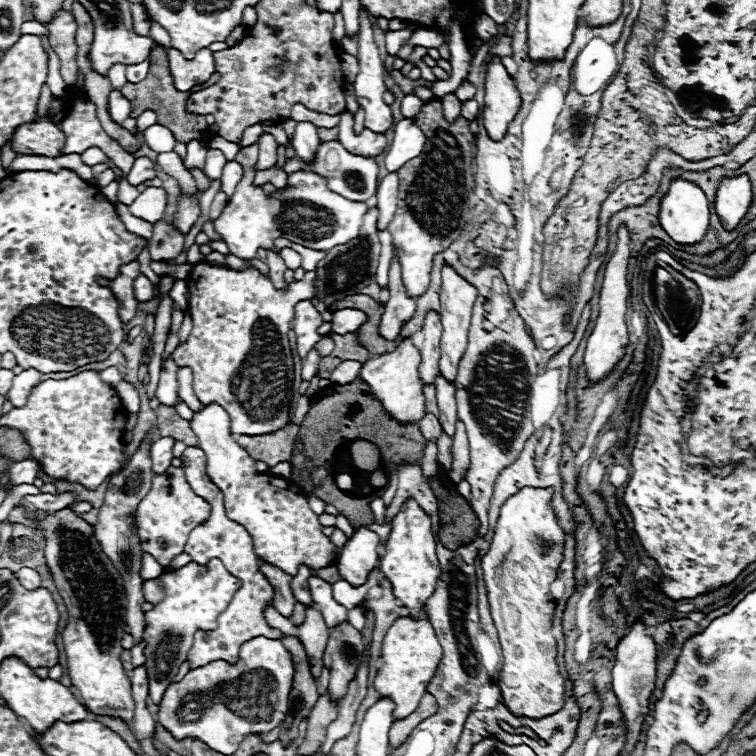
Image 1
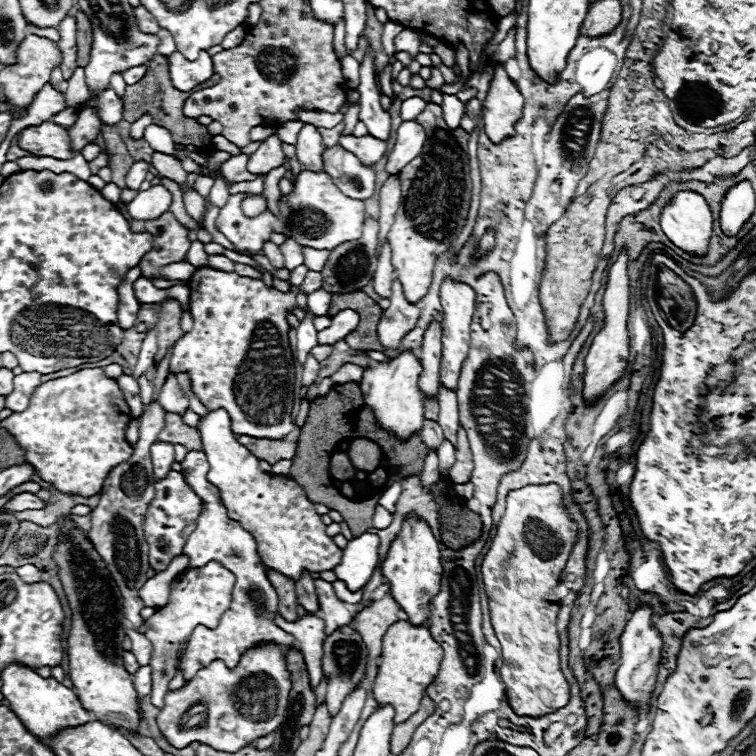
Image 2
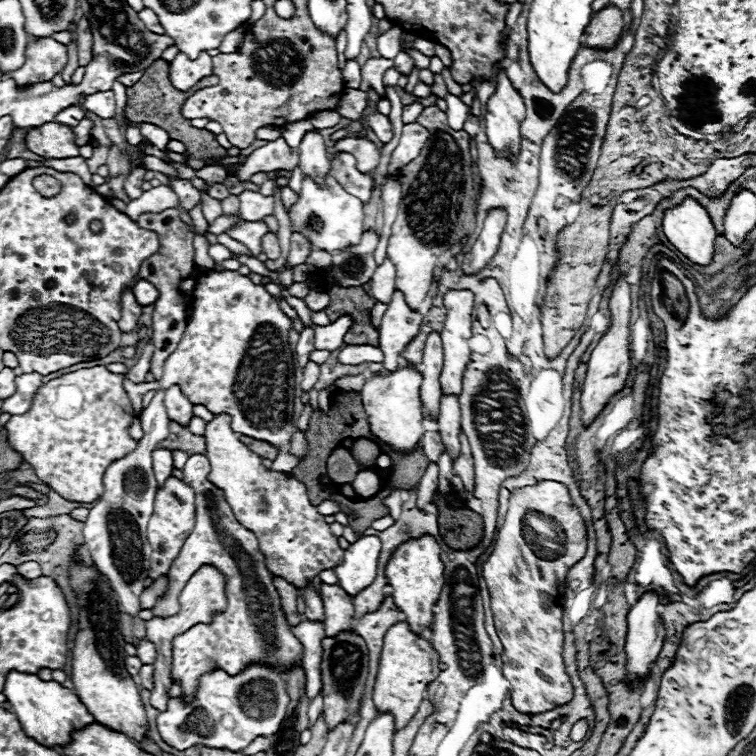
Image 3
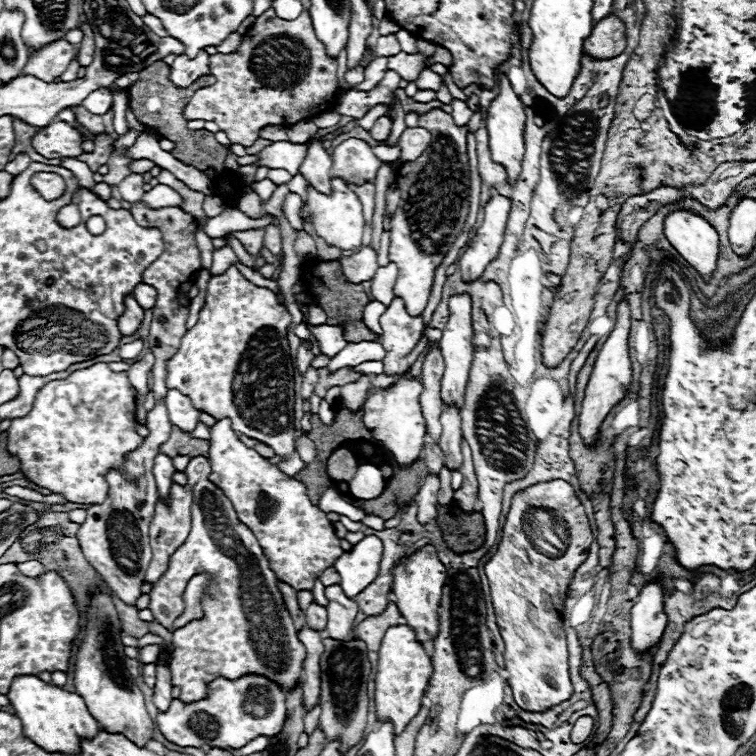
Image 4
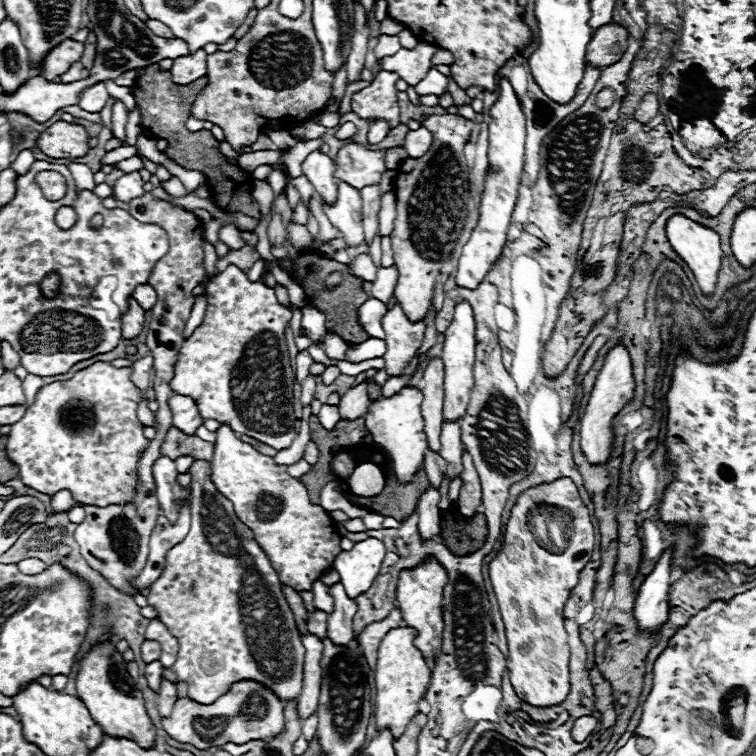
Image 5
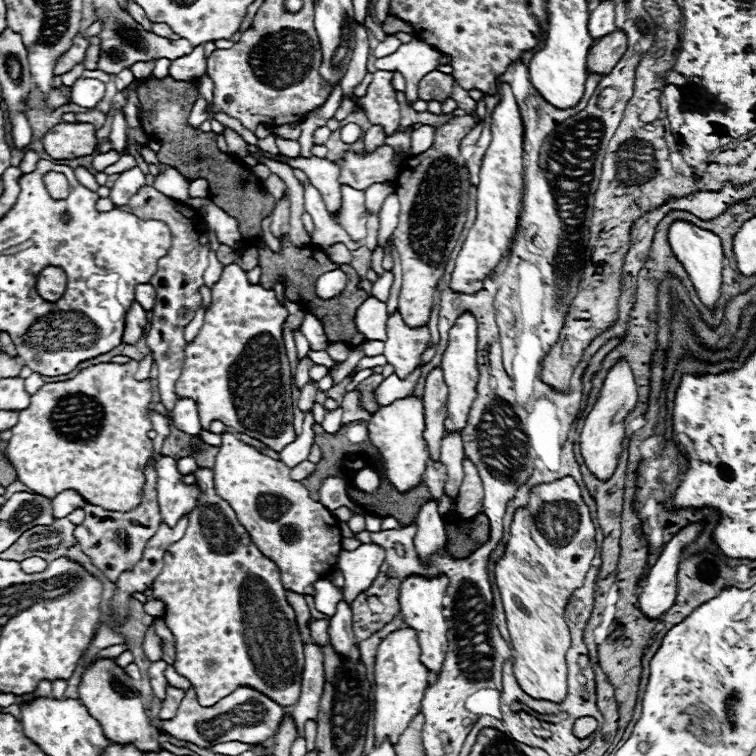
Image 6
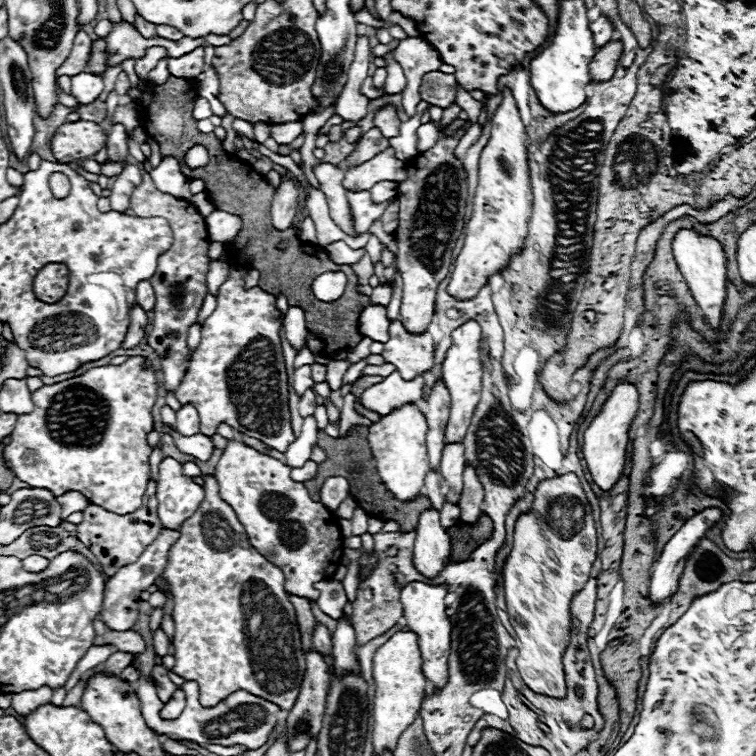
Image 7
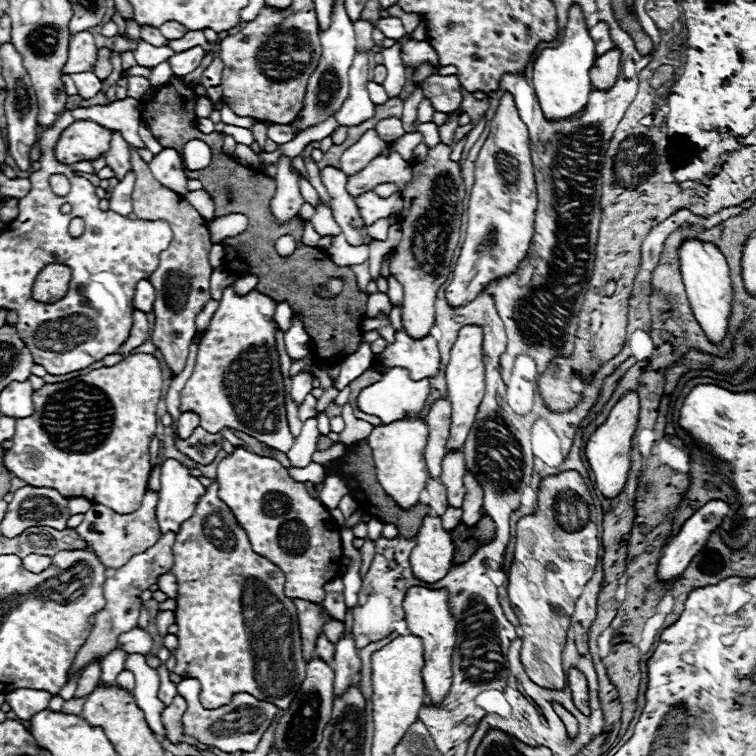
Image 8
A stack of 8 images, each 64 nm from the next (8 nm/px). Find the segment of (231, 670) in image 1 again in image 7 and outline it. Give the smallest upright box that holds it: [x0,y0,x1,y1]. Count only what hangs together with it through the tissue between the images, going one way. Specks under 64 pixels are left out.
[142,680,280,750]

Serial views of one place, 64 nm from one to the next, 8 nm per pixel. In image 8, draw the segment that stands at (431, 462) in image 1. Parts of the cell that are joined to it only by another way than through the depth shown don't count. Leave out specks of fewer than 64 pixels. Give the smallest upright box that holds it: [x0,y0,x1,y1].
[410,516,454,582]

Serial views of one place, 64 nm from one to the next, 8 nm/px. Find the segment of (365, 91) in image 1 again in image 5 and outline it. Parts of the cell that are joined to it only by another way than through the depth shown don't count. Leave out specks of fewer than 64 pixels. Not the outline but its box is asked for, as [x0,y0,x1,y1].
[368,120,390,144]

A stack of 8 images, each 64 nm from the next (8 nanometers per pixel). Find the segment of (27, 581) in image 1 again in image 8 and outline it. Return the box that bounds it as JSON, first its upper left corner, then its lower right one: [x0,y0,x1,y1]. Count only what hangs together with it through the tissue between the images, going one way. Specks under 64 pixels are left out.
[22,554,52,572]

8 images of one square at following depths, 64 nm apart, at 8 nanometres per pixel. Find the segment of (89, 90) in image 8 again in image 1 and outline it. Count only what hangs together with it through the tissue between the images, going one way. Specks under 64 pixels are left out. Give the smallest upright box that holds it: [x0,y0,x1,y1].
[108,90,132,124]

